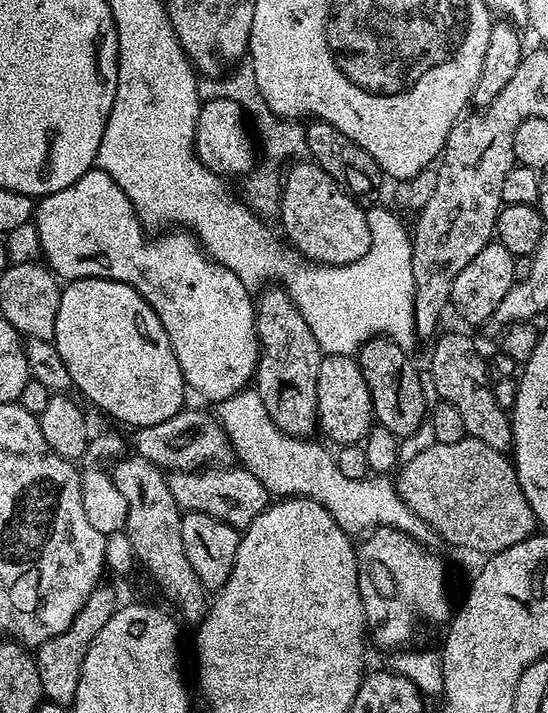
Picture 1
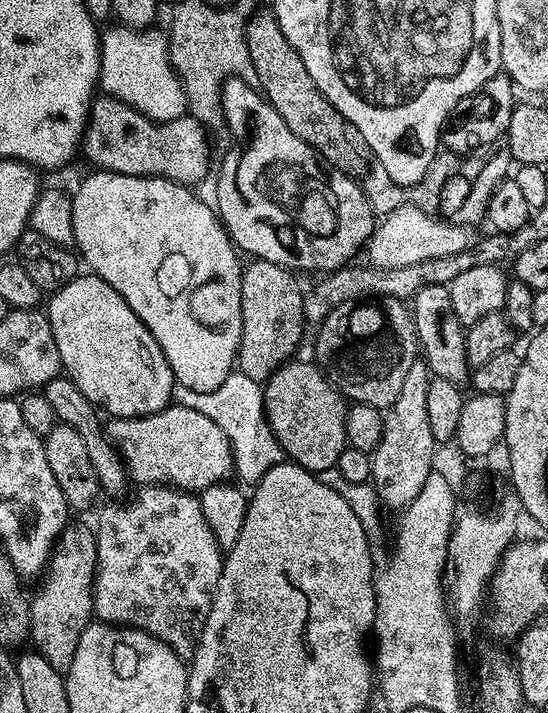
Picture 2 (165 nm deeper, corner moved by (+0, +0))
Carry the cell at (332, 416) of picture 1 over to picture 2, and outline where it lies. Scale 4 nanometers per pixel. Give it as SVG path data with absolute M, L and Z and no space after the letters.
M296 358L285 363L274 372L271 378L265 381L264 412L267 414L268 424L273 434L278 438L280 448L293 462L308 472L317 474L335 467L342 450L347 448L345 416L348 404L345 397L327 380L318 364L313 361L304 362Z

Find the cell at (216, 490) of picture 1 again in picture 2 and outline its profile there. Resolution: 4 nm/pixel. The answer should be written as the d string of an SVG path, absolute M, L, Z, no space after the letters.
M175 402L149 416L109 419L106 435L124 461L129 477L140 486L166 484L169 488L199 494L210 486L225 483L234 472L232 447L221 428L210 422L206 414Z

